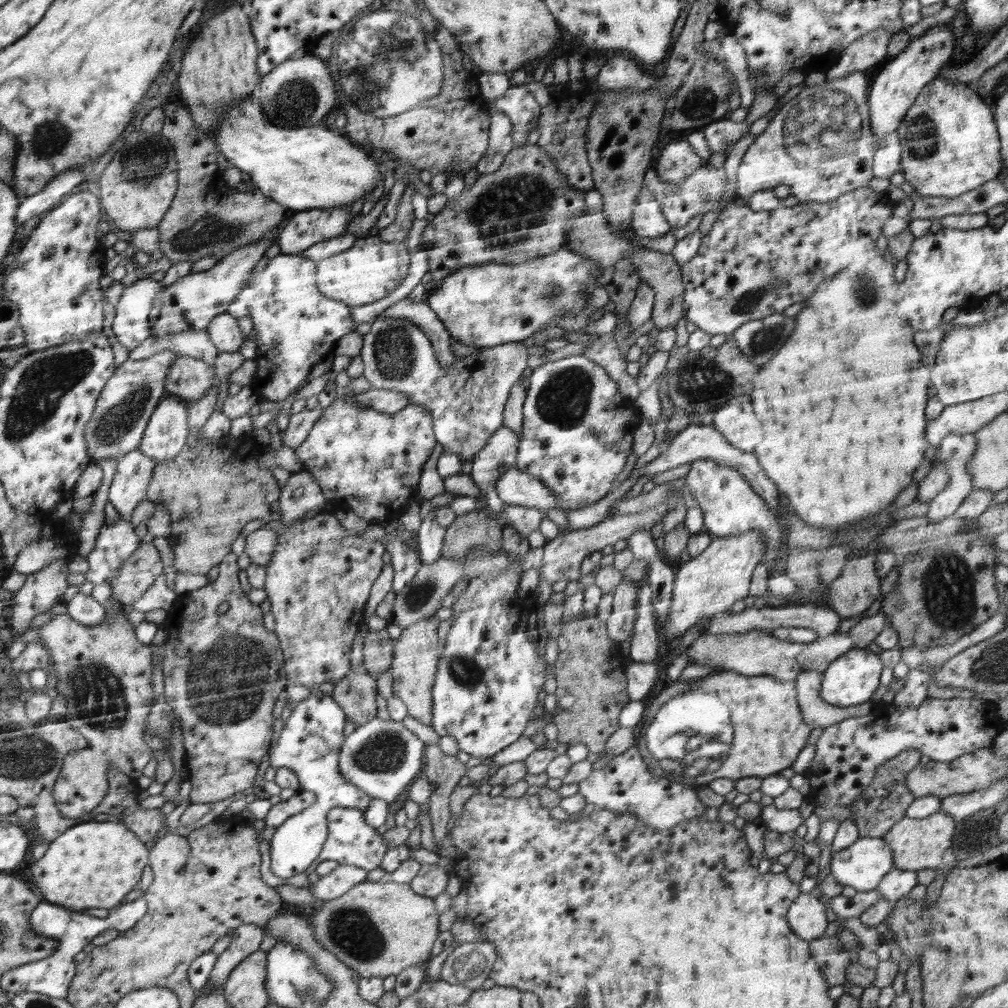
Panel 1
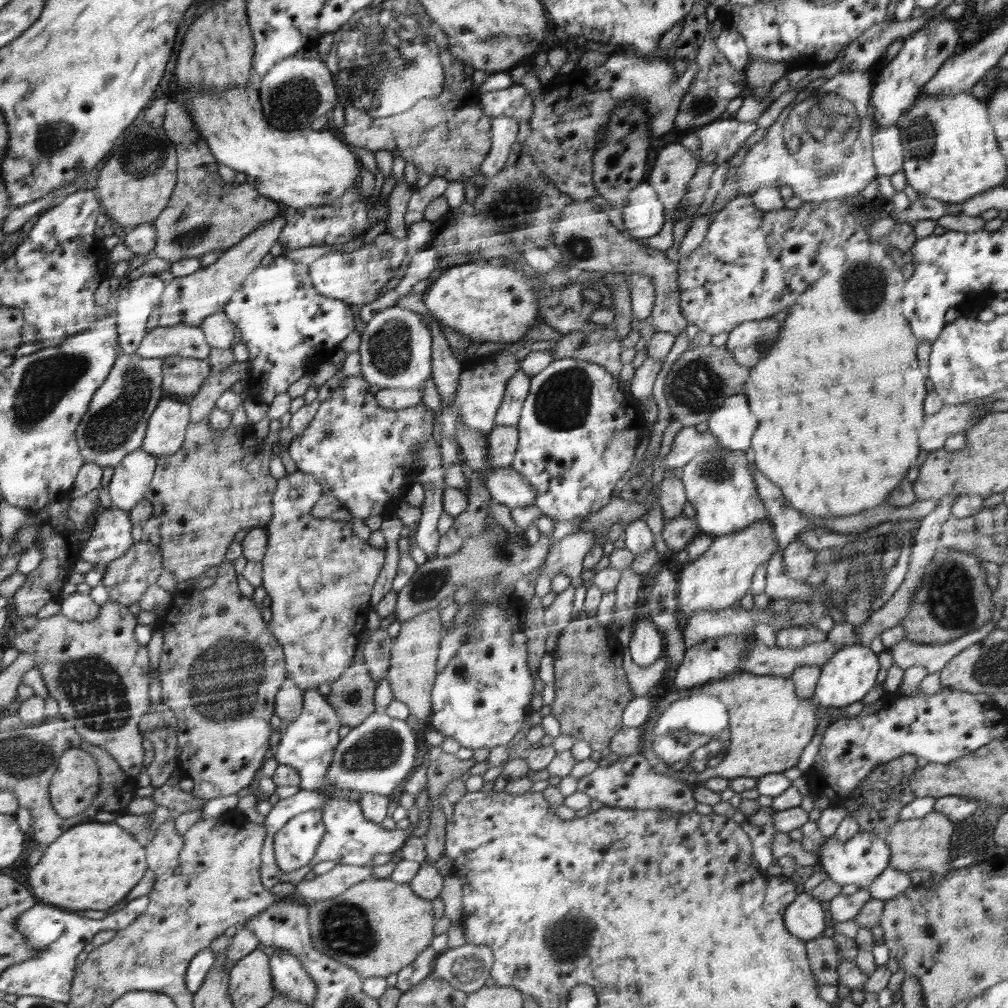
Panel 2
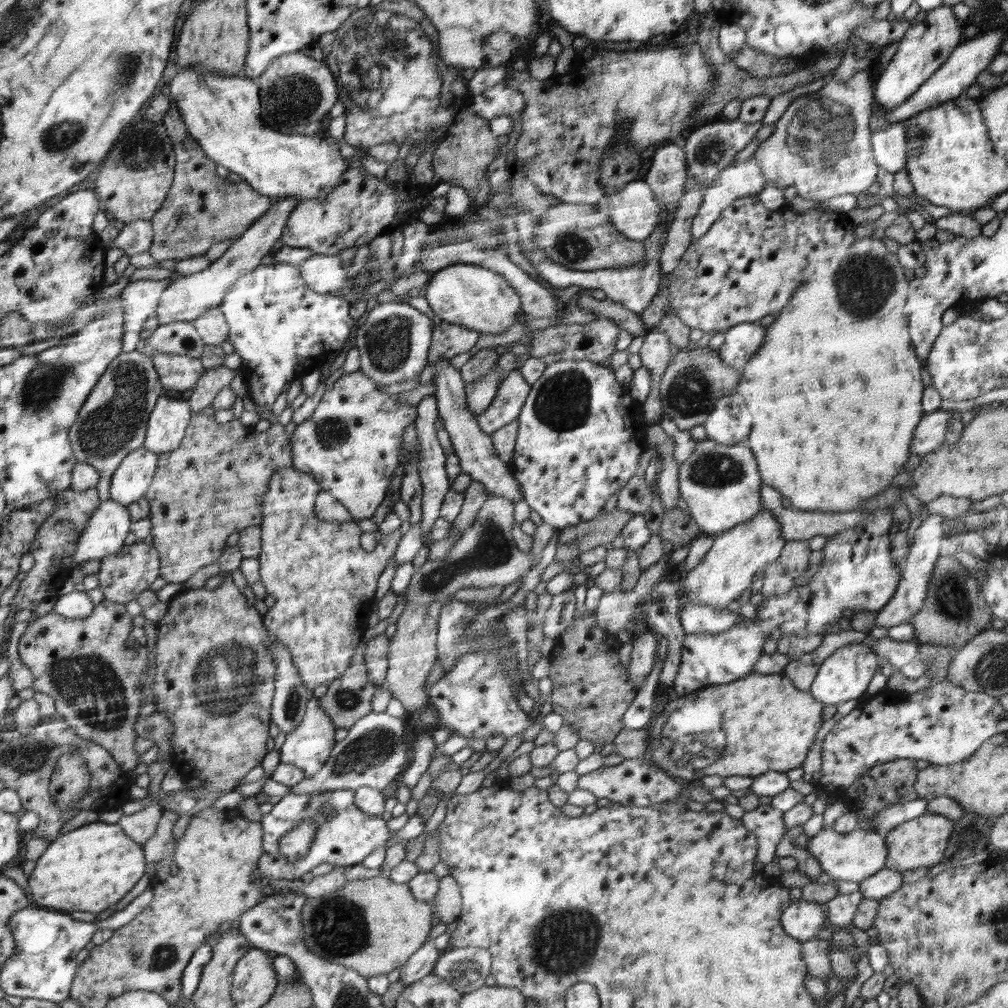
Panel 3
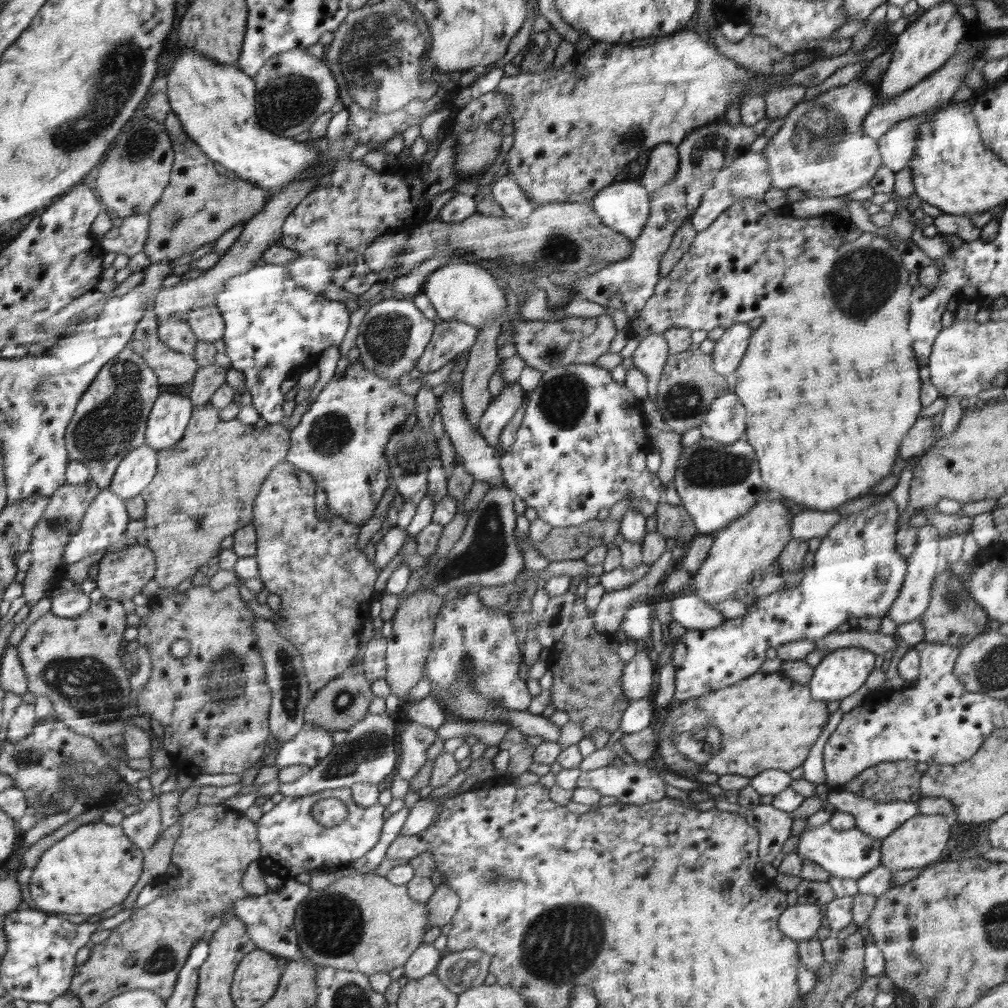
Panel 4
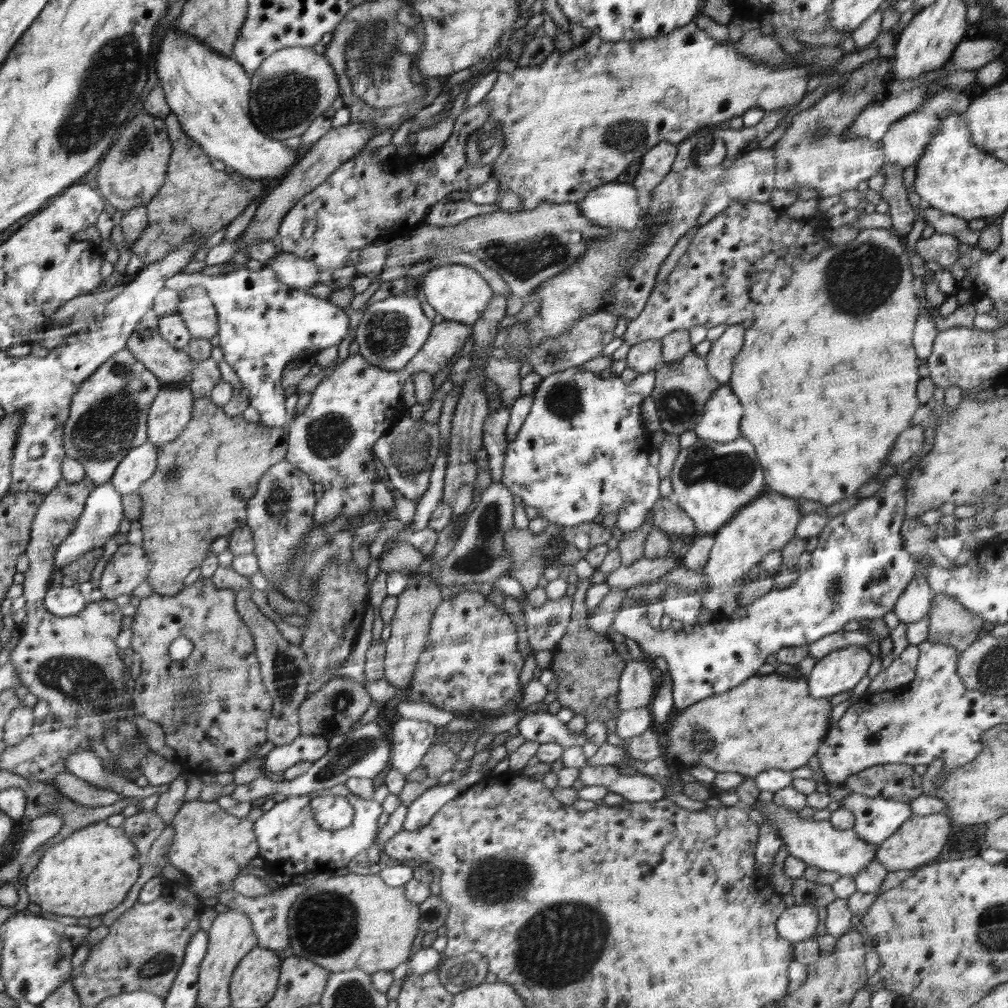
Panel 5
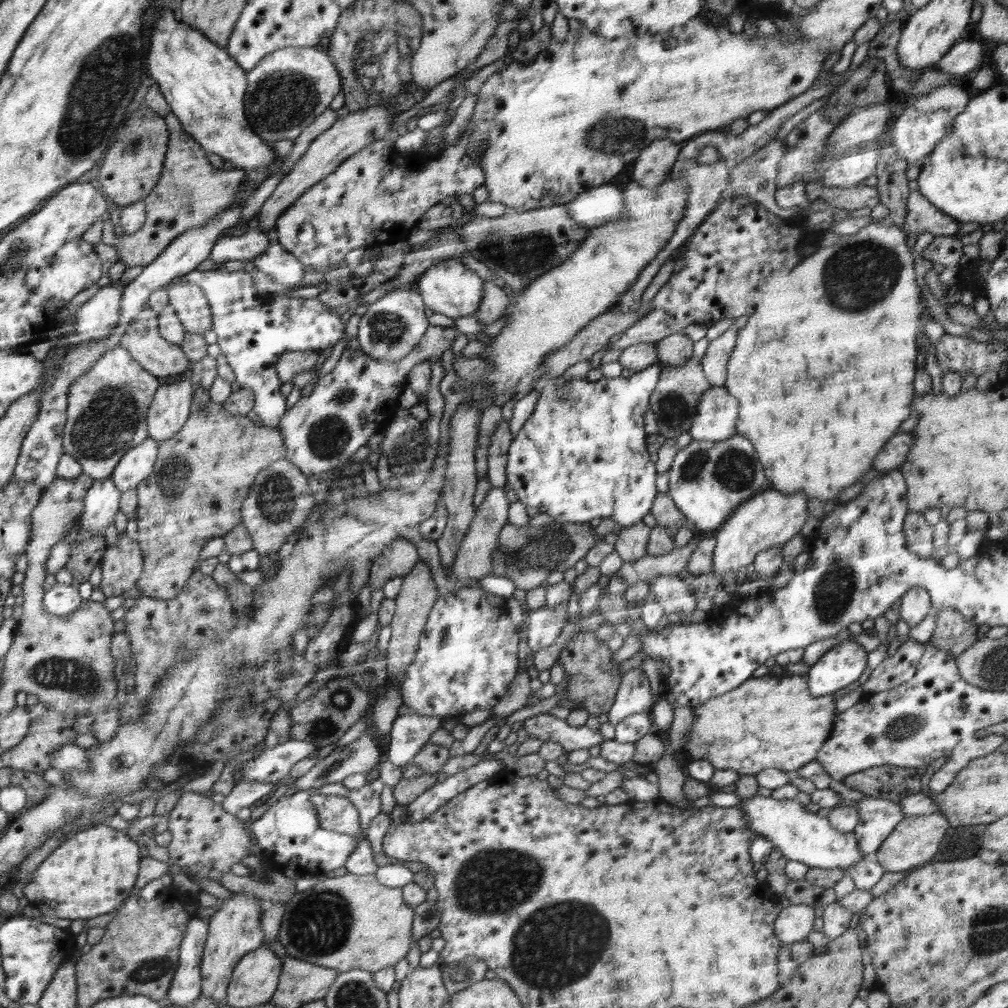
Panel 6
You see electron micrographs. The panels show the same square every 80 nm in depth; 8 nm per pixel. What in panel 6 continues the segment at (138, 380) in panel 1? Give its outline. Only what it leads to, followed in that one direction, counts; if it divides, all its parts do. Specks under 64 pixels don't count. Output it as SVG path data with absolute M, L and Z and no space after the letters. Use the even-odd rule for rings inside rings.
M120 345L107 350L96 364L72 382L67 394L63 442L65 454L76 459L83 474L93 481L111 478L124 453L148 438L146 410L158 388L158 376L147 371Z

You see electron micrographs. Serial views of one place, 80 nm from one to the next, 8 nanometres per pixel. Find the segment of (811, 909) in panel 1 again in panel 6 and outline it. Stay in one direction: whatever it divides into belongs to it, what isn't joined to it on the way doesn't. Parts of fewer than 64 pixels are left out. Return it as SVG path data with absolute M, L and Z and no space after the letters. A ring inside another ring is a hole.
M807 904L790 905L777 917L777 937L787 946L806 939L812 932L812 922L816 920L814 914L814 908Z

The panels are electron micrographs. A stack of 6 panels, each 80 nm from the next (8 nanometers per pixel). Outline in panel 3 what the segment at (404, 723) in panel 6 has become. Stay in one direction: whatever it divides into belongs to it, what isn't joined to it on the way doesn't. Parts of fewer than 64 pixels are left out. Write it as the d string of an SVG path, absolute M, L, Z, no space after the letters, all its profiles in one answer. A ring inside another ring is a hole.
M422 732L414 736L414 742L412 742L412 760L408 763L408 766L401 772L402 782L408 788L416 786L420 777L427 771L429 764L432 760L433 752L438 747L430 735L427 732Z

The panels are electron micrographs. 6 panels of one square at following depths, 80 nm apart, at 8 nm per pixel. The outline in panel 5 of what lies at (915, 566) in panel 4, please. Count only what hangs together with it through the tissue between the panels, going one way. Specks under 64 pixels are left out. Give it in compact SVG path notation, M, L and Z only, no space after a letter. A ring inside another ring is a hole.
M921 554L916 559L919 560L919 574L909 582L893 608L898 620L904 624L927 617L935 597L925 577L925 570L934 565L933 561L927 554Z

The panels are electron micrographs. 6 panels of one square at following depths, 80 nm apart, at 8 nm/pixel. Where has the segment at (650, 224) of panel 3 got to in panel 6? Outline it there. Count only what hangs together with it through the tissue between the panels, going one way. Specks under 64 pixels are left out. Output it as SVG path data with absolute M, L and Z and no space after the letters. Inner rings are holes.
M606 183L582 193L566 208L572 220L580 226L597 227L616 220L623 211L623 196L620 186Z

